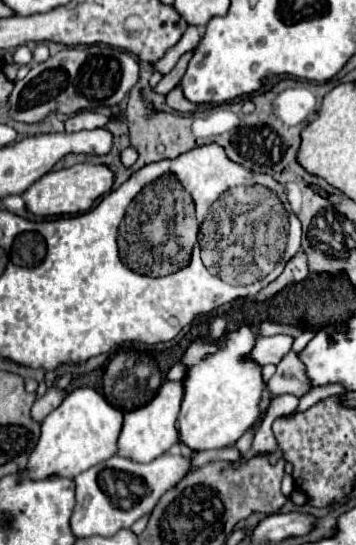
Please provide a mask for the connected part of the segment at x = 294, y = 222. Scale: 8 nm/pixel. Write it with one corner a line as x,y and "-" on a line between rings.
289,210
289,248
285,252
297,252
301,246
301,222

